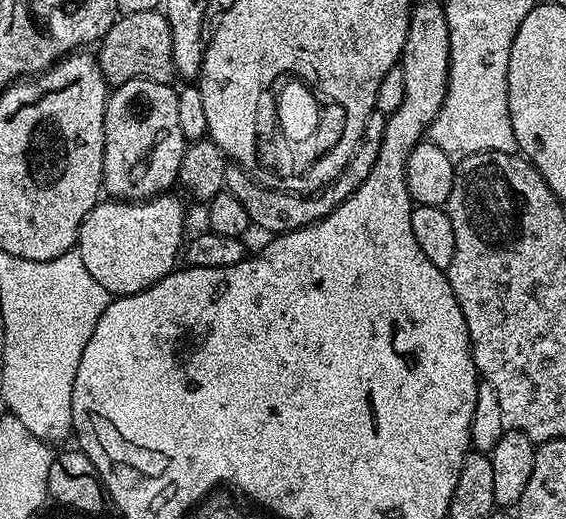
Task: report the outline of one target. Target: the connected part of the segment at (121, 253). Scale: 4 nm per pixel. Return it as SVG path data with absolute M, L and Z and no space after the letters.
M157 195L146 201L104 199L92 208L90 215L86 215L80 228L78 251L82 255L82 263L86 263L86 271L90 271L90 275L94 275L94 279L98 279L98 283L102 283L102 287L106 287L113 298L129 297L138 291L149 289L177 268L186 232L184 233L184 205L172 196Z

